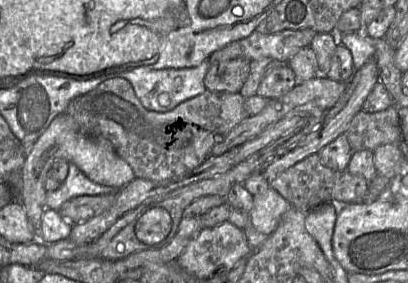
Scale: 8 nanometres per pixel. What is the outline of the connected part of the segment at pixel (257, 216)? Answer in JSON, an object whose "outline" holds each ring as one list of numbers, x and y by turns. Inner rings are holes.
{"outline":[[269,187,264,193,254,196,253,208,249,213,251,224,258,232,270,236,290,207,282,195]]}

